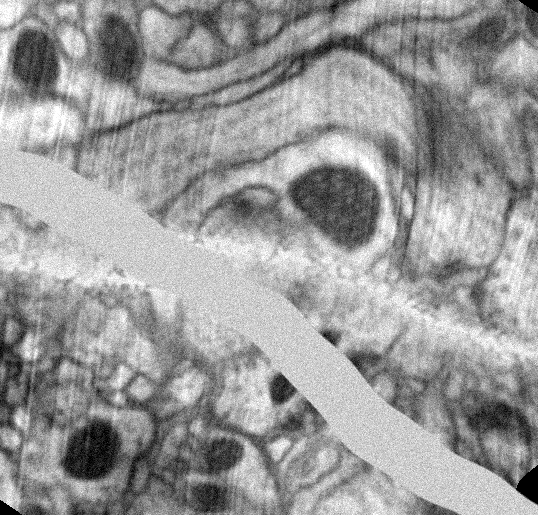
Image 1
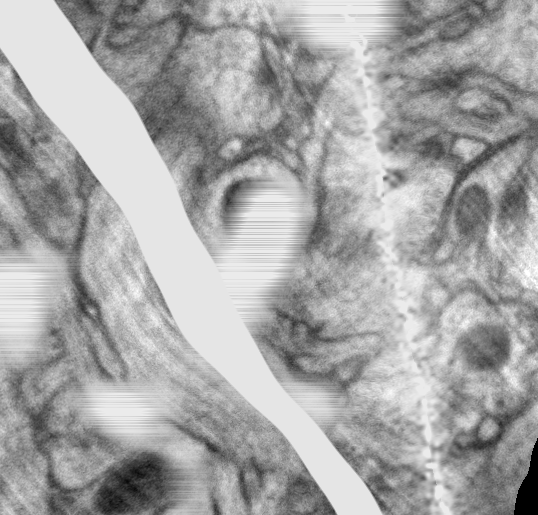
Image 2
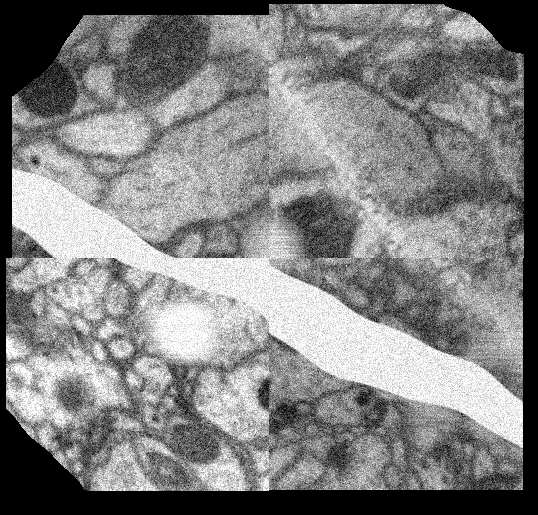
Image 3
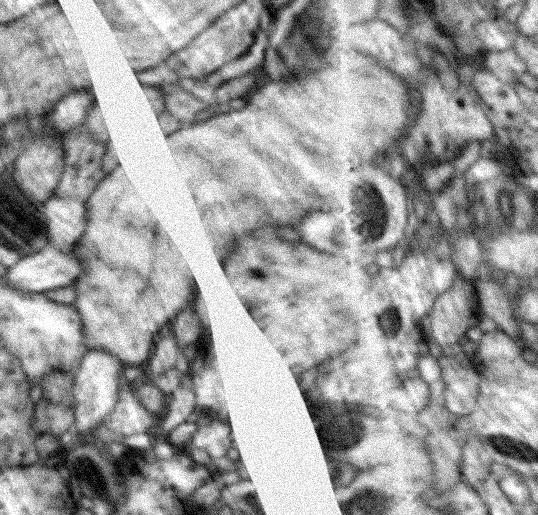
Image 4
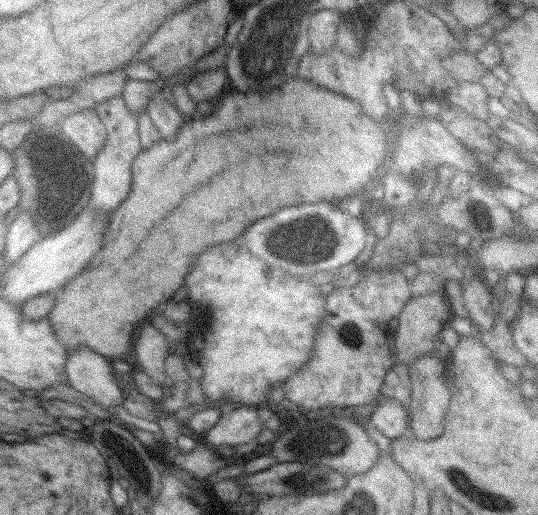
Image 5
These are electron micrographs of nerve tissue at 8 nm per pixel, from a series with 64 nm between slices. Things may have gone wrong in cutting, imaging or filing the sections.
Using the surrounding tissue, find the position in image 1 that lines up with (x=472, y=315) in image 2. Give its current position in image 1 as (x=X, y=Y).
(x=129, y=439)

